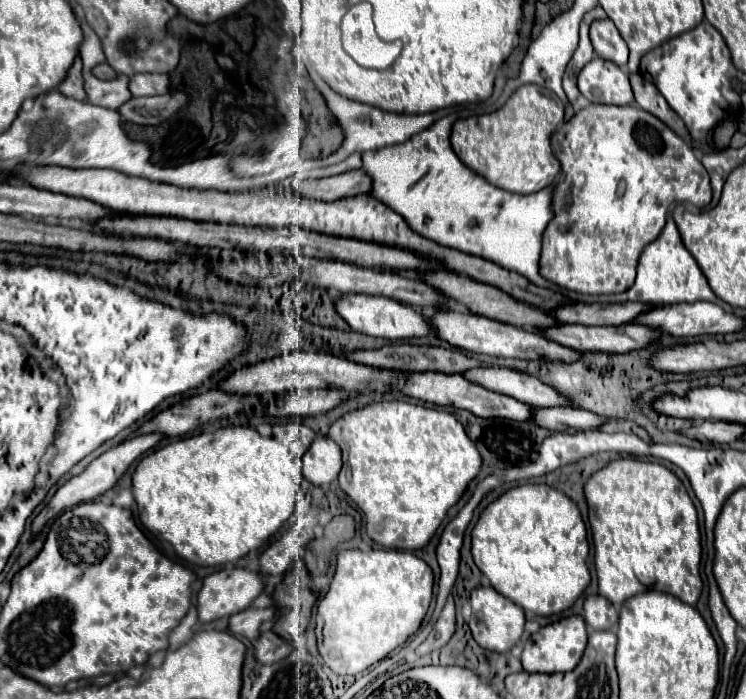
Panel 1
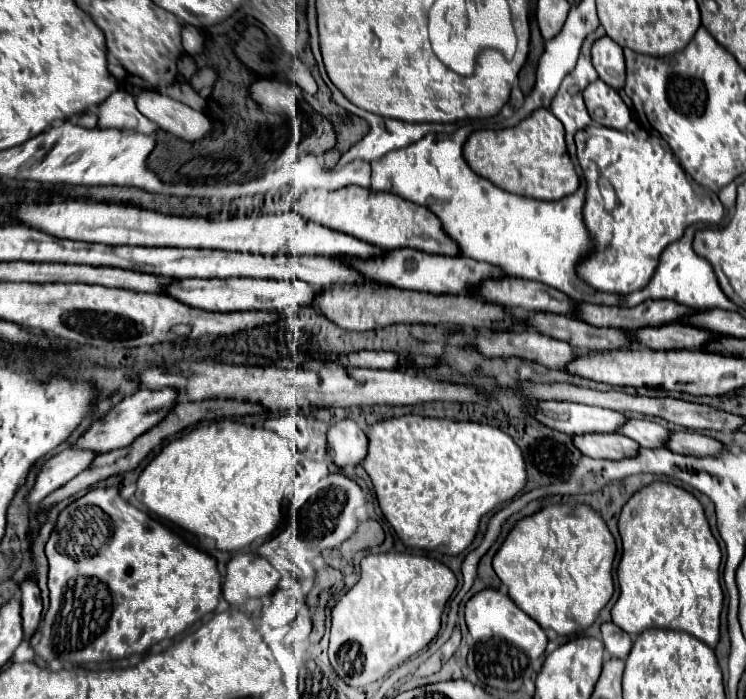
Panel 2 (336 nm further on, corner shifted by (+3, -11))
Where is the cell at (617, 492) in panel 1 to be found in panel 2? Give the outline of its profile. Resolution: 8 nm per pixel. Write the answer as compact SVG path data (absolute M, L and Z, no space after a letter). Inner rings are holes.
M651 483L647 487L643 487L641 491L637 491L627 505L621 511L619 517L619 531L621 531L621 539L623 539L623 557L619 563L619 585L621 585L621 595L611 611L613 615L613 623L619 625L623 631L627 631L631 637L641 635L645 629L673 629L673 631L685 631L689 635L695 635L699 641L711 645L715 649L715 645L719 643L719 627L721 627L721 609L723 609L723 591L721 591L721 583L719 583L719 565L721 565L721 549L717 539L713 537L709 523L705 519L703 507L701 503L685 489L671 485L671 483Z

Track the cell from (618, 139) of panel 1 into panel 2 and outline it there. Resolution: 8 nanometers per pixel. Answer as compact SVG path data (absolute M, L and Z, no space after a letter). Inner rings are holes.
M633 121L623 131L615 131L603 125L589 125L575 135L575 143L579 165L583 169L583 177L587 179L587 201L583 215L587 229L595 241L593 255L579 265L579 277L593 289L615 295L629 295L643 289L651 281L663 249L669 243L681 239L689 225L701 221L719 223L723 219L725 211L717 193L711 191L709 199L709 193L705 189L695 187L679 165L677 157L668 147L664 147L663 140L649 134L640 125L637 125L633 133Z

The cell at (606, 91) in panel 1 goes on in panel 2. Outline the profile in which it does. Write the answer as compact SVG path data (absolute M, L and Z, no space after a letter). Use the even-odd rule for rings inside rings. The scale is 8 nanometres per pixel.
M601 79L587 85L583 91L585 105L595 123L623 131L631 121L631 111L615 89L611 89Z

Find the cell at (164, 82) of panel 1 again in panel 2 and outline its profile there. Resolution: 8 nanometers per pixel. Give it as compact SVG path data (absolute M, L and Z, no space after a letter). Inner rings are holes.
M141 91L135 97L135 103L147 119L183 141L193 143L213 131L211 121L203 113L157 91Z

